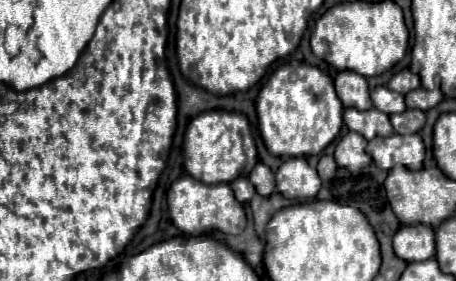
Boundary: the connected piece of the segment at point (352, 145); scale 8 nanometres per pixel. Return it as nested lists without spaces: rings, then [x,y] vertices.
[[[352,131],[346,133],[334,151],[334,159],[336,159],[338,167],[344,167],[352,173],[366,169],[372,163],[370,155],[366,153],[366,143],[368,141],[362,135],[352,133]]]

